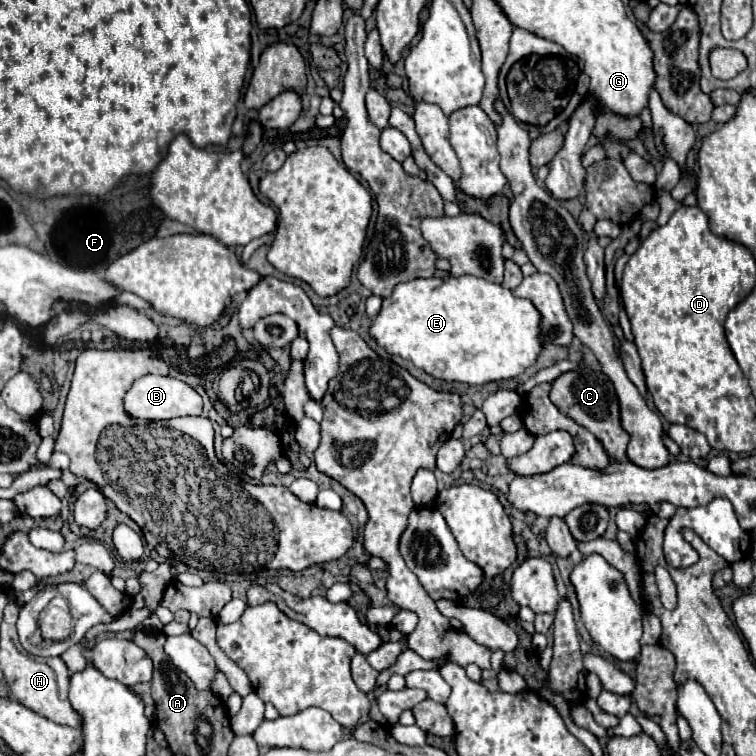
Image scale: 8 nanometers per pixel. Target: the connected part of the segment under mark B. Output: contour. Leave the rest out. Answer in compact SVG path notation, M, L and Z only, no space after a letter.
M147 374L135 380L129 392L125 394L125 410L133 418L169 420L175 416L199 416L203 410L203 400L191 386L187 386L177 378Z

